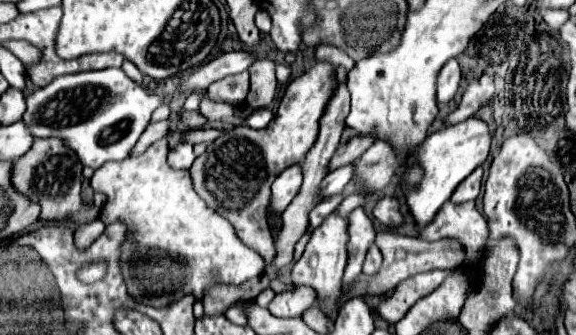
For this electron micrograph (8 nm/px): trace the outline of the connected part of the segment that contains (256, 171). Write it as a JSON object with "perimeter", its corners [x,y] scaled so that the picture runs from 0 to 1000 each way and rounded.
{"perimeter":[[[549,185],[528,227],[507,239],[483,316],[476,358],[455,382],[438,388],[434,376],[396,382],[358,454],[344,466],[330,501],[340,579],[385,651],[403,663],[413,710],[438,734],[462,776],[462,824],[479,836],[486,806],[472,806],[472,770],[479,764],[476,704],[465,675],[462,621],[469,609],[469,555],[493,501],[524,484],[531,454],[542,442],[552,406],[552,358],[563,340],[566,304],[573,299],[583,245],[576,233],[580,191]]]}

